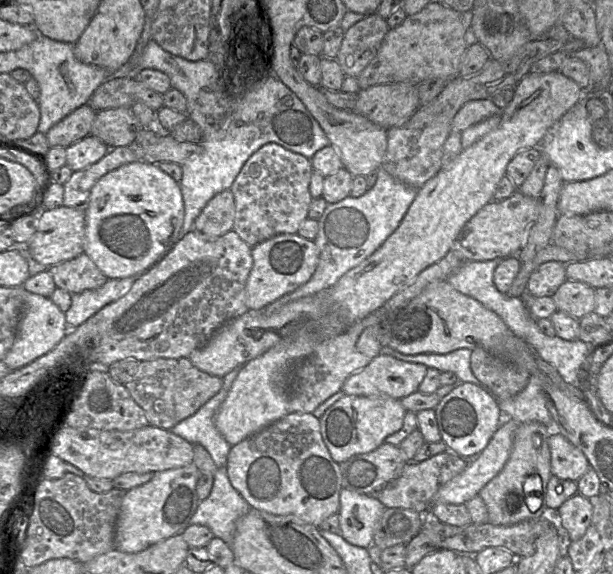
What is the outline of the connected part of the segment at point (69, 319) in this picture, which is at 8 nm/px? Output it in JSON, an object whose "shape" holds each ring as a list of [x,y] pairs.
{"shape":[[[139,276],[108,279],[101,287],[72,294],[71,307],[65,312],[67,332],[76,329],[106,305],[123,297]]]}

